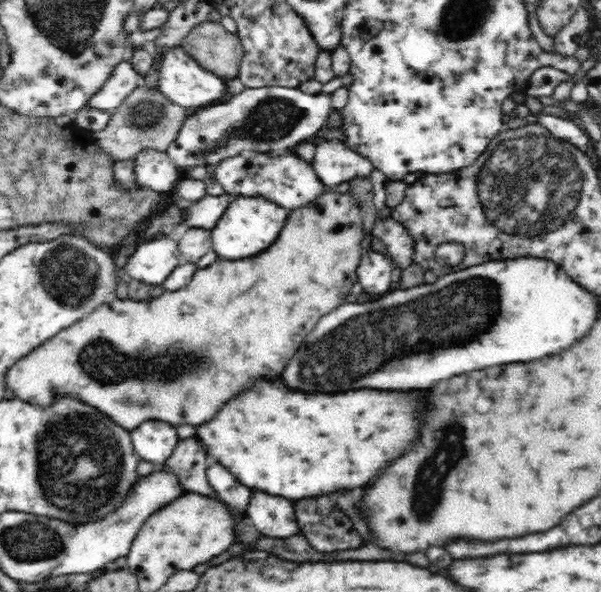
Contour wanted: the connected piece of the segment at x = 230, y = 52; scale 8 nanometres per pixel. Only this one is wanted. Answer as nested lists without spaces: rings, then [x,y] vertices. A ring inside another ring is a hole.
[[[219,22],[197,24],[181,43],[204,70],[216,76],[238,76],[238,66],[245,53],[242,43],[237,33],[224,29]]]

